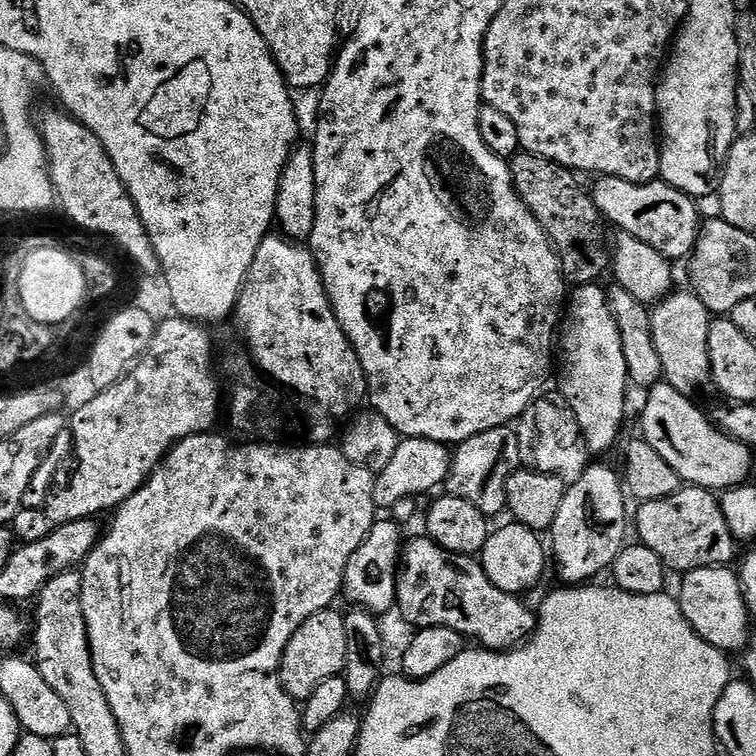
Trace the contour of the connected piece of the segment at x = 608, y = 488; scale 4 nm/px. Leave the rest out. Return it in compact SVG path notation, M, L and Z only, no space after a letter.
M594 464L588 467L584 474L580 475L564 491L561 509L552 523L550 537L550 550L554 552L556 570L565 585L578 586L587 583L588 580L600 573L607 571L611 564L624 548L626 543L626 504L624 502L624 486L619 473L609 465Z

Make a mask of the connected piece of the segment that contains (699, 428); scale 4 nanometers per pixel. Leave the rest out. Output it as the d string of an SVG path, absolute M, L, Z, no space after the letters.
M666 382L652 385L647 389L648 401L640 416L642 439L678 474L685 485L706 488L720 494L725 489L747 485L752 472L753 449L736 440L713 423L708 412L696 408L696 404L685 393L679 392Z

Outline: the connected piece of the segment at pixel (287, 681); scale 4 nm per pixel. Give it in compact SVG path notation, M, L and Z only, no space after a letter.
M325 610L314 614L310 618L306 618L306 622L302 622L302 626L298 626L294 638L290 638L290 642L282 654L282 662L280 663L278 675L282 686L286 690L286 694L290 694L293 700L297 702L307 702L316 695L318 688L327 682L327 680L334 679L334 677L343 673L345 662L346 626L344 625L344 617L339 611L336 613L336 610Z

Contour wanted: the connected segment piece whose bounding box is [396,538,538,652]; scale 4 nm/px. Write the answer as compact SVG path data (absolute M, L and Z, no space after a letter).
M427 538L405 547L396 581L396 602L410 623L422 628L458 630L465 638L477 640L484 650L502 652L527 641L536 630L537 613L523 604L519 595L498 590L484 573L483 563L459 556Z

